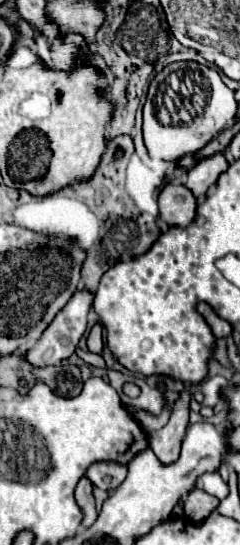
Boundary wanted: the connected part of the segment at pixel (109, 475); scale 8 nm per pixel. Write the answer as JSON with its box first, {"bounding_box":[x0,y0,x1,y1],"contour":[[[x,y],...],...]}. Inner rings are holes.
{"bounding_box":[85,461,127,491],"contour":[[[97,461],[87,469],[85,475],[91,479],[93,485],[111,491],[119,487],[127,477],[127,465],[121,465],[115,461]]]}

